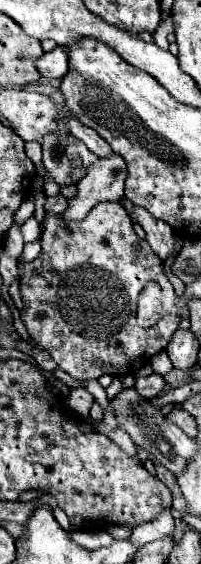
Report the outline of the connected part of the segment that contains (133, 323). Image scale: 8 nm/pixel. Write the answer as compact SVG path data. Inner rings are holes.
M119 202L97 204L81 222L63 222L59 216L45 216L41 246L43 246L41 254L31 262L31 268L39 270L39 282L35 282L35 298L23 298L25 314L21 318L27 326L31 340L39 342L39 346L51 354L51 358L57 362L61 370L65 370L77 380L99 378L105 372L133 374L143 364L147 364L153 354L165 350L173 332L179 326L177 302L181 298L177 298L175 290L171 288L163 272L163 262L155 256L151 246L135 234L133 222ZM147 282L169 284L169 286L160 287L163 290L163 308L165 308L163 318L159 320L159 324L155 322L155 326L151 328L141 328L135 318L137 312L135 304L139 292Z

